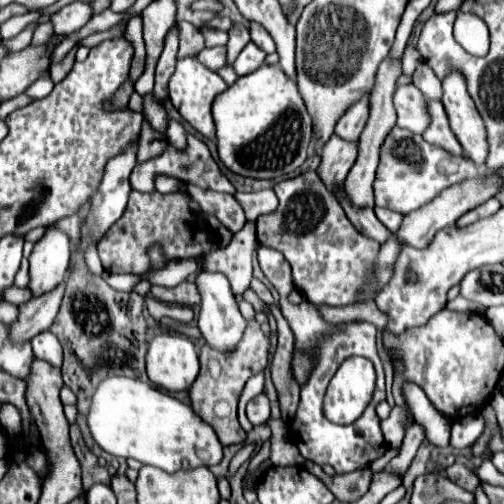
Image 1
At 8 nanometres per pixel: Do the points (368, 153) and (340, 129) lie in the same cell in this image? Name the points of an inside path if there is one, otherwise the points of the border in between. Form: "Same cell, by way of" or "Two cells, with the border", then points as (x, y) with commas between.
Two cells, with the border (358, 140), (369, 119), (371, 90)

